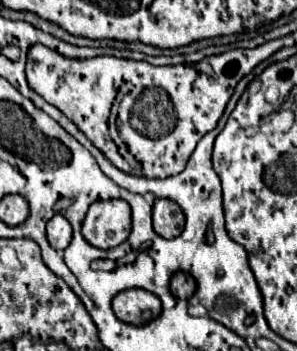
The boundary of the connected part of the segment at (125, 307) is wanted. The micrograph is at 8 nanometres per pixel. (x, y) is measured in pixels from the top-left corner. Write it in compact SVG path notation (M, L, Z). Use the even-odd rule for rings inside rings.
M146 289L120 291L112 301L112 309L116 317L132 325L142 325L156 319L156 315L160 315L162 309L160 305L162 305L160 299Z

